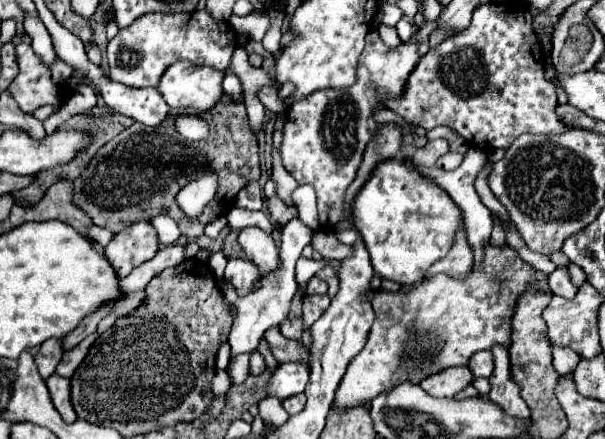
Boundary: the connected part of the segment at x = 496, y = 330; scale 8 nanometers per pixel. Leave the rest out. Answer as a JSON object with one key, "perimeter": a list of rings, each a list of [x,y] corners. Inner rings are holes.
{"perimeter":[[[488,243],[480,269],[470,271],[470,277],[454,279],[440,273],[430,279],[424,279],[410,291],[396,291],[396,293],[384,291],[384,289],[376,291],[372,297],[372,309],[376,313],[376,319],[368,333],[366,347],[350,361],[346,375],[338,385],[334,405],[338,407],[338,411],[346,411],[358,403],[372,401],[380,393],[388,393],[400,383],[420,383],[424,377],[440,373],[442,369],[468,365],[470,357],[476,351],[492,349],[494,345],[502,345],[502,347],[510,345],[514,307],[528,289],[552,293],[552,289],[548,287],[548,275],[544,275],[542,271],[536,271],[532,265],[522,261],[512,247],[508,245],[494,247]],[[416,337],[426,337],[430,345],[418,345]]]}

